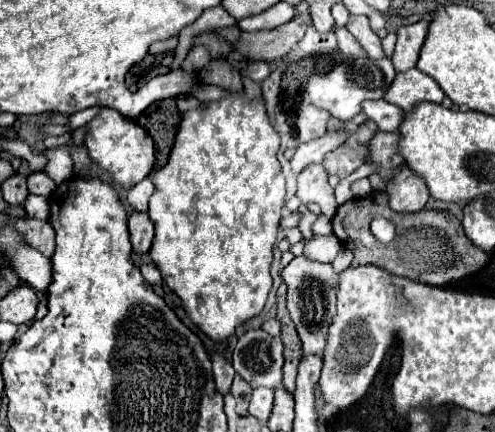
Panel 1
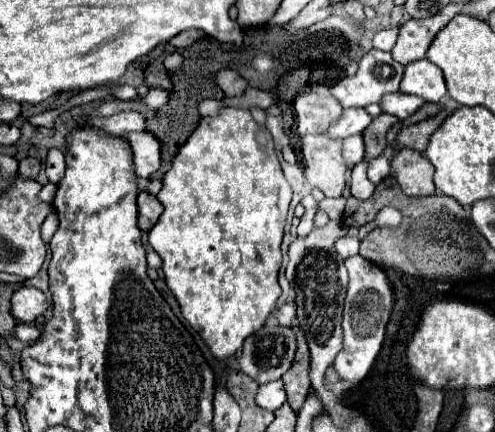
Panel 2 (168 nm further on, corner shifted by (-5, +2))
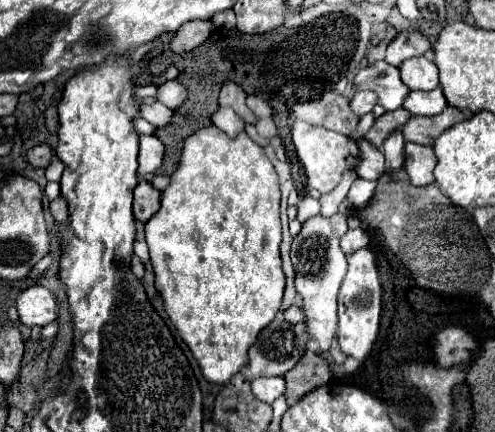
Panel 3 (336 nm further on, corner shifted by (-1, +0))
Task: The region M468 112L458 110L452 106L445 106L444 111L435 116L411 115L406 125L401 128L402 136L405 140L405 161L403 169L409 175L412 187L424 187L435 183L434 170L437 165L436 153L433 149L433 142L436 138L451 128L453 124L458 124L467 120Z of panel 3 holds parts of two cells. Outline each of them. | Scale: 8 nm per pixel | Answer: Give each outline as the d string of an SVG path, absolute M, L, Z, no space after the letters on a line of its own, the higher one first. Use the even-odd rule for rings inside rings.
M445 106L444 111L435 116L411 115L406 125L401 128L405 143L415 142L423 146L433 147L436 138L451 128L453 124L458 124L467 120L468 112L458 110L452 106Z
M405 143L405 161L403 169L409 175L412 187L424 187L435 183L434 170L437 157L433 147Z

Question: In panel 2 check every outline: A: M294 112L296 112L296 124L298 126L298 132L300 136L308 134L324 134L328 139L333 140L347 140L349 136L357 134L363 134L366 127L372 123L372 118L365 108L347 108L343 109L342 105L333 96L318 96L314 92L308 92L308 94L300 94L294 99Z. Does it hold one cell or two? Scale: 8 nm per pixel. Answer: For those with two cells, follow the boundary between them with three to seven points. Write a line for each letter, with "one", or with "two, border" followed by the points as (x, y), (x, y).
A: two, border (343, 109), (341, 114), (323, 133)

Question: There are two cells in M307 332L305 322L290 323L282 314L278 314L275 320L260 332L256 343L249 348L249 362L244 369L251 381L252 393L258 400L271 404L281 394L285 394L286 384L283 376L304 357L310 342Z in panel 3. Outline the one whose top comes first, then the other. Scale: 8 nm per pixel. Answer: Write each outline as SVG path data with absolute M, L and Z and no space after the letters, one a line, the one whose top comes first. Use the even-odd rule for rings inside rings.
M278 314L271 324L264 328L256 339L256 343L249 348L249 362L244 372L248 379L269 376L285 376L304 357L310 342L305 322L290 323Z
M282 376L259 377L250 381L254 396L267 404L273 403L281 394L285 394L286 384Z

